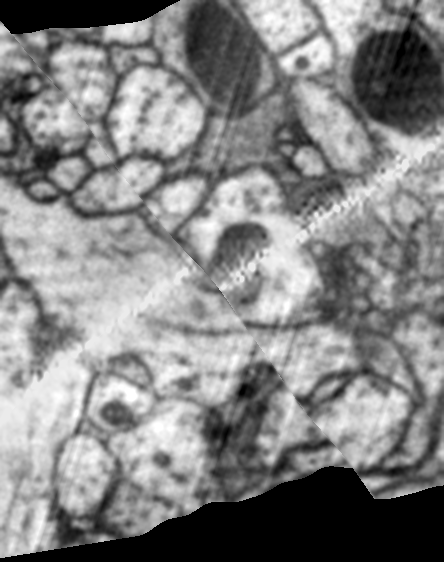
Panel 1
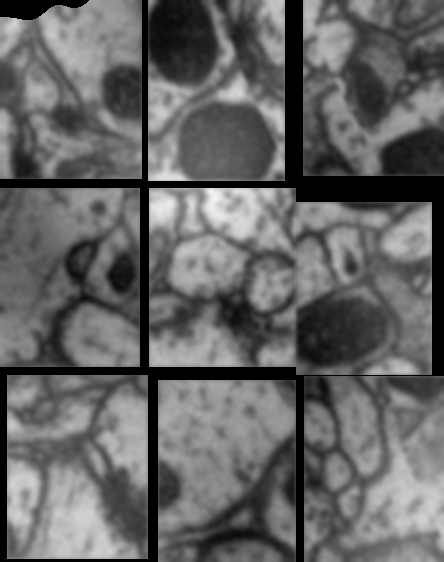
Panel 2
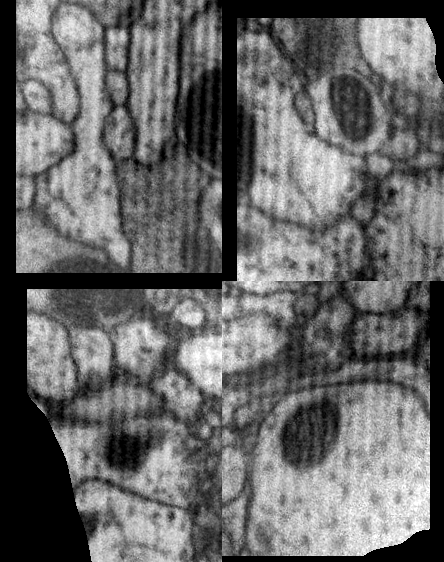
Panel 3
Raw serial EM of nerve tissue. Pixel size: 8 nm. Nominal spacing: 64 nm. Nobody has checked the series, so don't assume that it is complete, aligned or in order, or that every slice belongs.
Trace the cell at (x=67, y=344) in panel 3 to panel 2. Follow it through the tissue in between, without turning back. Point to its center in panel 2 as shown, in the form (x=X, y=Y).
(x=301, y=277)

